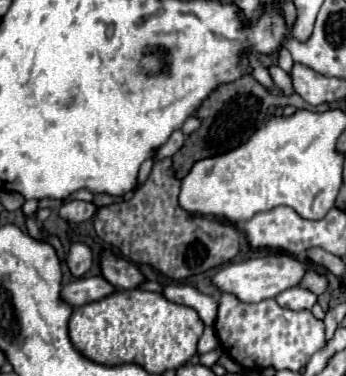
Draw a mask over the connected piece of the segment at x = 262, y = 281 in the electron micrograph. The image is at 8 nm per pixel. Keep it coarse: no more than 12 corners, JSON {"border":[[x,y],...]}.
{"border":[[290,255],[228,263],[222,293],[260,303],[296,287],[306,267]]}

